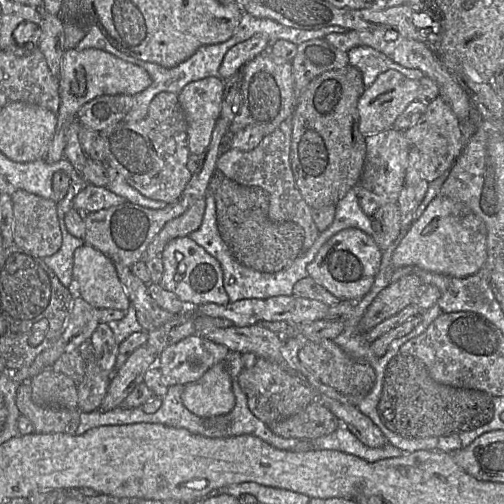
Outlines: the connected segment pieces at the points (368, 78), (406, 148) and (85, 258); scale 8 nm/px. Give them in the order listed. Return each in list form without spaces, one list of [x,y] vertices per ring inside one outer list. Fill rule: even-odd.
[[[356,46],[348,53],[348,64],[358,68],[367,88],[377,79],[379,74],[394,69],[410,79],[419,81],[424,73],[415,68],[406,68],[388,58],[385,54],[368,46]]]
[[[394,127],[365,136],[366,159],[361,177],[354,187],[362,210],[371,218],[382,206],[398,203],[402,188],[405,186],[406,169],[411,145],[404,131]]]
[[[84,244],[74,252],[76,293],[90,305],[127,311],[129,296],[117,275],[114,263],[101,251]]]

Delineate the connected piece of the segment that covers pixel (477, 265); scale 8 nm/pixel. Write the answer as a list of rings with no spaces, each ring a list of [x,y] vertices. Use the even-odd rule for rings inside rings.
[[[438,195],[413,222],[392,256],[395,269],[417,266],[456,278],[477,274],[487,259],[487,229],[469,207],[452,198]]]

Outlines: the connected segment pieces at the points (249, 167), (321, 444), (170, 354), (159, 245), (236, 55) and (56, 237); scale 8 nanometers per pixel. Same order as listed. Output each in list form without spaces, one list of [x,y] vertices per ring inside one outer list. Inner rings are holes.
[[[291,118],[283,121],[272,133],[265,135],[259,145],[250,151],[234,148],[223,149],[217,159],[217,170],[224,176],[245,186],[256,186],[265,190],[269,195],[269,219],[273,222],[295,222],[305,233],[302,253],[307,251],[319,236],[313,218],[312,208],[301,195],[294,178],[290,162],[292,137]]]
[[[340,425],[333,433],[310,440],[316,450],[334,450],[357,456],[369,463],[405,454],[390,443],[379,448],[364,445],[351,431]]]
[[[193,334],[165,348],[156,366],[167,386],[186,385],[199,380],[212,366],[224,362],[230,351]]]
[[[198,199],[183,214],[167,222],[148,245],[141,260],[146,262],[160,256],[171,240],[189,236],[191,232],[197,230],[202,223],[205,206],[205,199]]]
[[[255,34],[234,45],[225,54],[218,76],[224,81],[229,79],[256,56],[267,52],[270,45],[270,39],[265,34]]]
[[[24,190],[15,191],[12,195],[12,202],[14,214],[13,243],[29,255],[40,259],[58,252],[62,245],[62,232],[57,214],[57,202]]]

